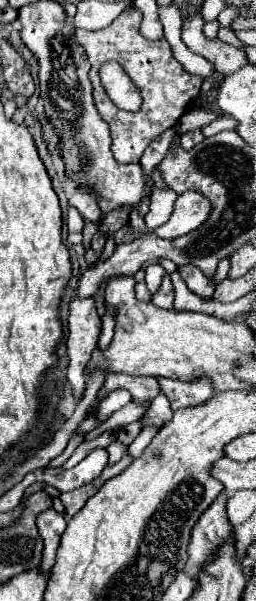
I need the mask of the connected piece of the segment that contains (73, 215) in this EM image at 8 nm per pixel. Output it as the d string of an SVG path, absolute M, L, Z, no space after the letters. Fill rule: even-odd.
M71 206L66 217L66 223L68 231L70 233L75 233L81 231L81 225L84 225L85 221L83 220L79 211L75 207Z

